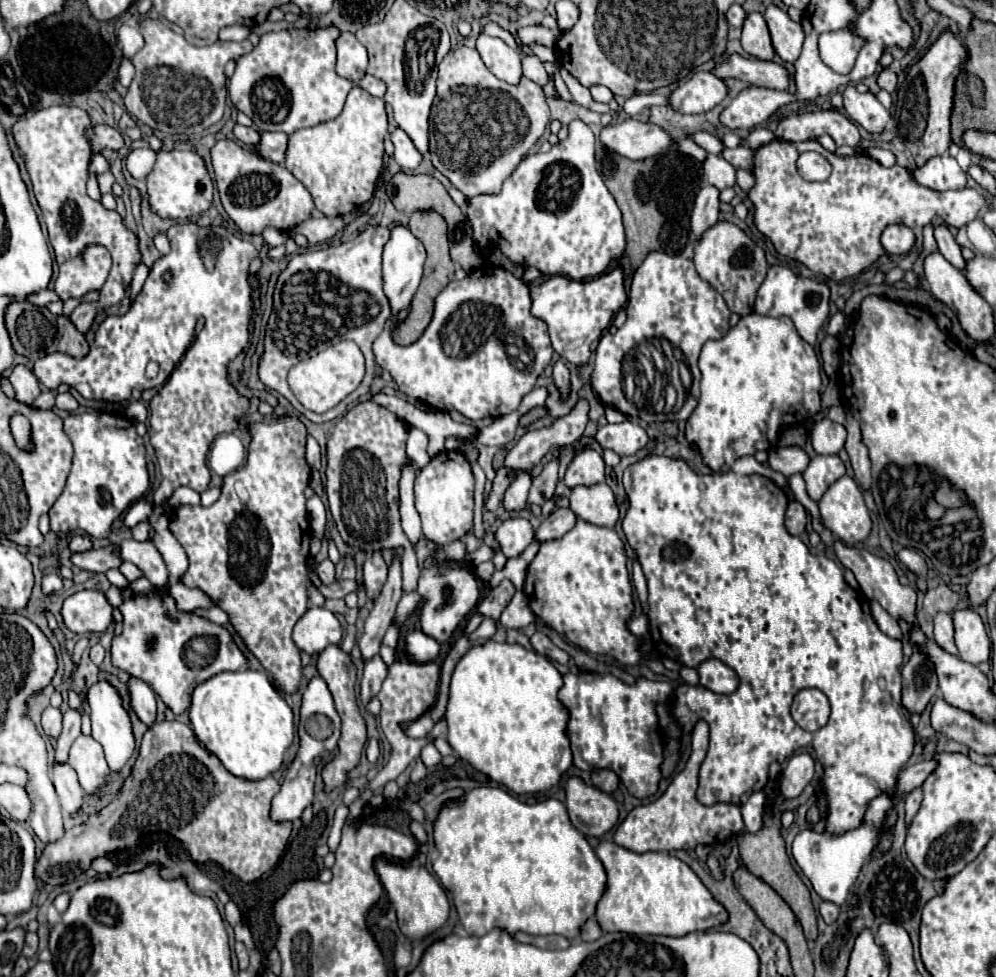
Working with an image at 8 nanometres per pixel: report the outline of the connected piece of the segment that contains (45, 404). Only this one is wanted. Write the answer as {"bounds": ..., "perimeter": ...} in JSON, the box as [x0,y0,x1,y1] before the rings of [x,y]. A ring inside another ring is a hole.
{"bounds":[33,391,55,409],"perimeter":[[[43,391],[35,401],[33,407],[37,409],[51,409],[55,405],[55,393],[53,391]]]}

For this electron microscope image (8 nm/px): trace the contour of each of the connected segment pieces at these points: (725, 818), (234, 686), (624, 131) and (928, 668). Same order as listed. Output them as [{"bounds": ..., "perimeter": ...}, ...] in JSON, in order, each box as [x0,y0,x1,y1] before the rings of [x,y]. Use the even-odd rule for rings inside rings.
[{"bounds":[615,721,745,853],"perimeter":[[[699,721],[693,729],[691,737],[691,757],[687,759],[685,767],[673,777],[667,791],[653,803],[635,807],[625,821],[615,831],[615,843],[635,851],[635,853],[647,853],[647,851],[673,851],[673,849],[695,849],[699,843],[703,845],[717,845],[725,839],[739,835],[745,831],[741,811],[737,805],[713,805],[705,807],[697,803],[695,791],[697,791],[697,773],[699,765],[705,759],[709,743],[709,725],[705,721]]]},{"bounds":[189,671,295,779],"perimeter":[[[223,671],[199,683],[191,697],[189,717],[197,739],[219,757],[227,771],[245,779],[275,773],[295,737],[293,711],[265,671]]]},{"bounds":[599,119,671,161],"perimeter":[[[633,119],[603,127],[599,141],[607,149],[631,161],[653,157],[671,147],[671,135],[667,135],[659,125],[639,123]]]},{"bounds":[901,651,939,715],"perimeter":[[[913,651],[911,659],[901,669],[901,673],[903,673],[903,695],[901,695],[903,707],[909,711],[909,715],[923,713],[939,687],[933,663],[929,661],[927,655]]]}]

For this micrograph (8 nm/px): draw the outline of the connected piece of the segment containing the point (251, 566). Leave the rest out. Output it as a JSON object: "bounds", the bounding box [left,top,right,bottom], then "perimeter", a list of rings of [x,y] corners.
{"bounds":[169,415,311,695],"perimeter":[[[281,415],[273,417],[273,421],[249,423],[247,431],[251,435],[247,463],[223,477],[221,497],[211,507],[179,507],[173,513],[169,527],[189,557],[189,569],[181,581],[187,587],[203,589],[223,611],[229,613],[231,623],[237,627],[253,655],[271,673],[275,685],[283,693],[291,695],[297,691],[301,681],[301,659],[299,649],[291,639],[291,631],[299,617],[307,611],[307,557],[311,529],[303,491],[311,477],[311,467],[305,459],[305,441],[309,433],[295,415]]]}

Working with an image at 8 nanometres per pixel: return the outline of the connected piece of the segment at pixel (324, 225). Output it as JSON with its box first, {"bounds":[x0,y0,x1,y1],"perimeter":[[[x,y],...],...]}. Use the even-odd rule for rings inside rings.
{"bounds":[289,217,345,245],"perimeter":[[[321,217],[321,219],[307,219],[303,223],[299,223],[297,227],[293,227],[289,231],[289,235],[295,235],[295,233],[301,233],[309,239],[311,245],[317,245],[317,243],[323,243],[323,241],[329,241],[333,239],[343,227],[345,227],[345,221],[343,217]]]}

